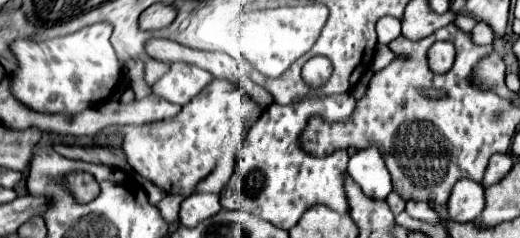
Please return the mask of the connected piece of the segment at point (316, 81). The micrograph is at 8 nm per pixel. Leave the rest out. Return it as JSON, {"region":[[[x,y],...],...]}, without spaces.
{"region":[[[312,57],[306,61],[302,69],[302,79],[312,87],[320,87],[322,83],[326,83],[330,73],[332,73],[332,65],[326,57]]]}

